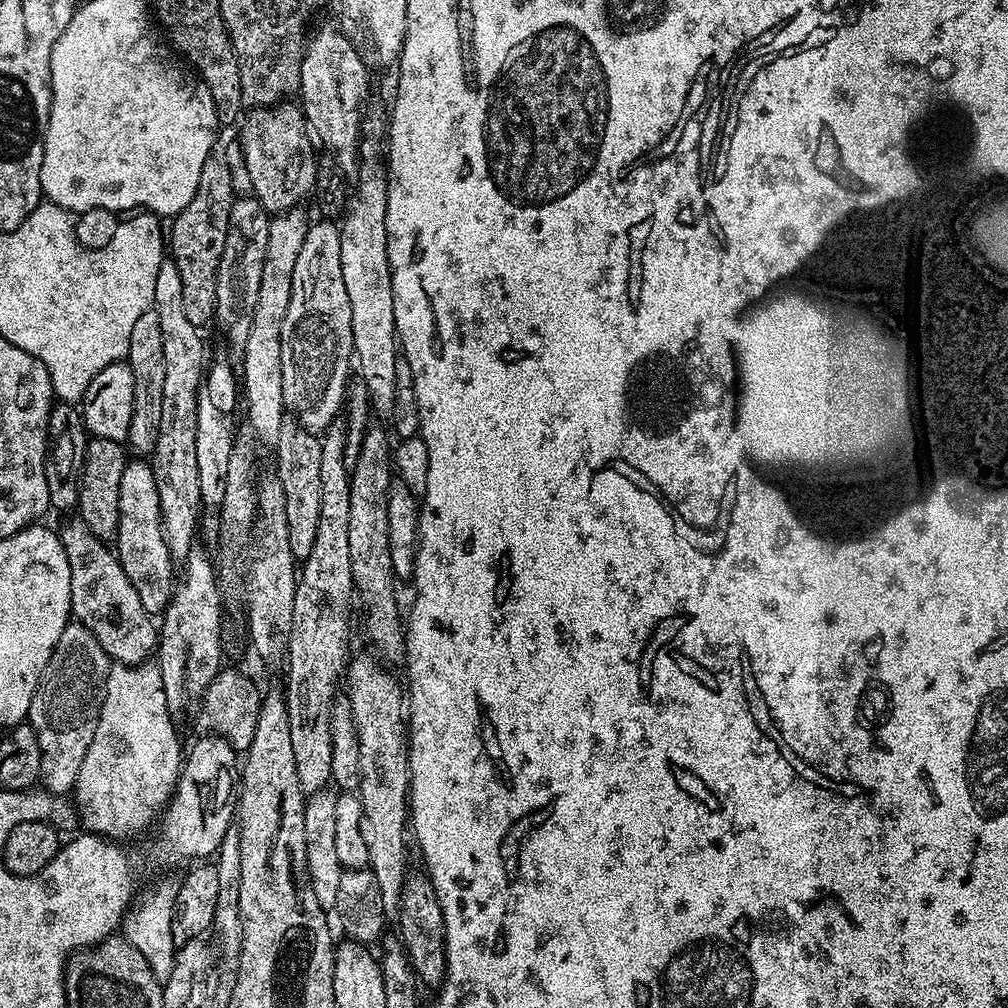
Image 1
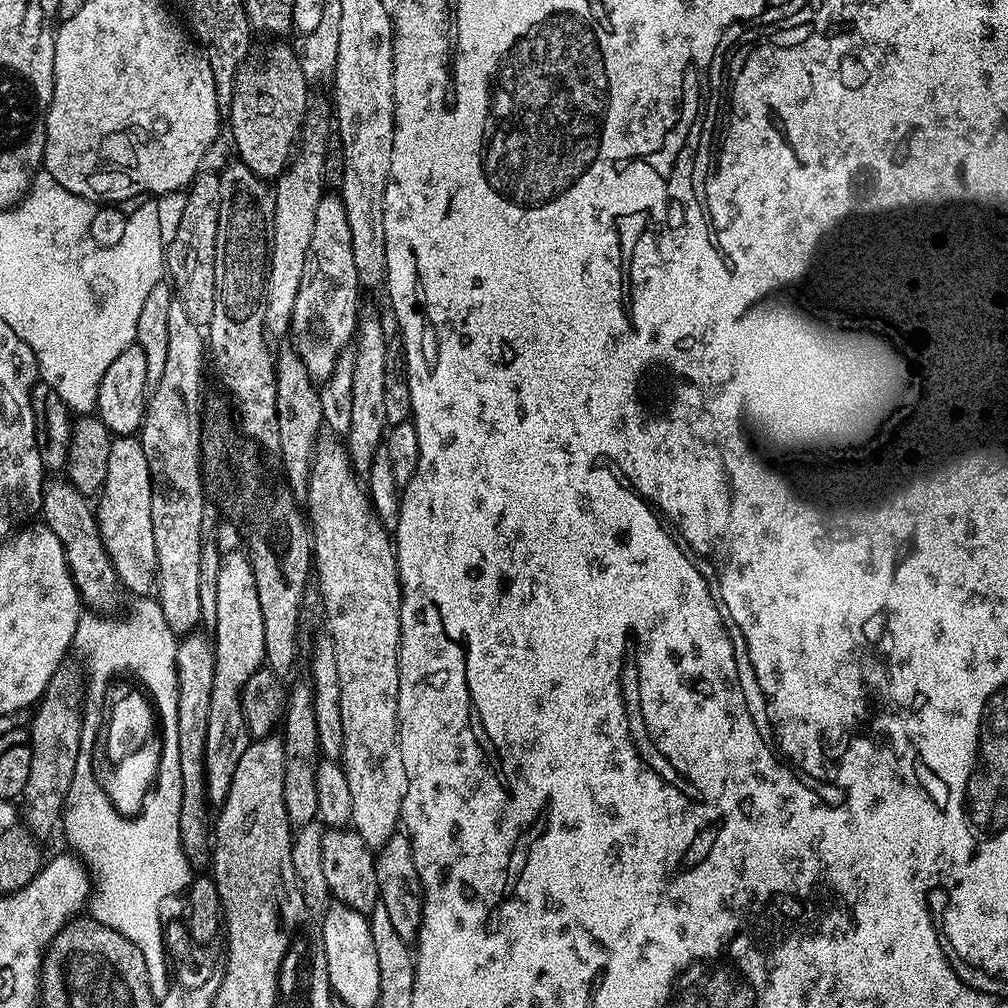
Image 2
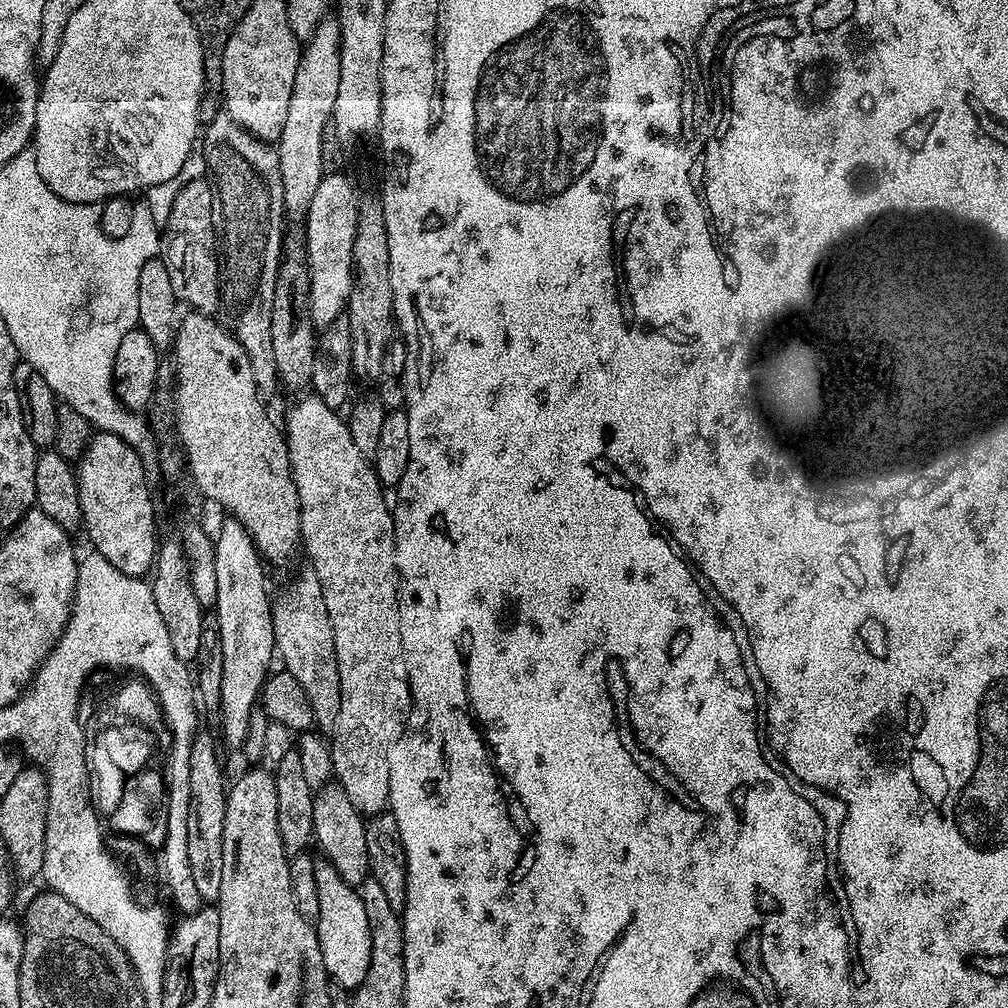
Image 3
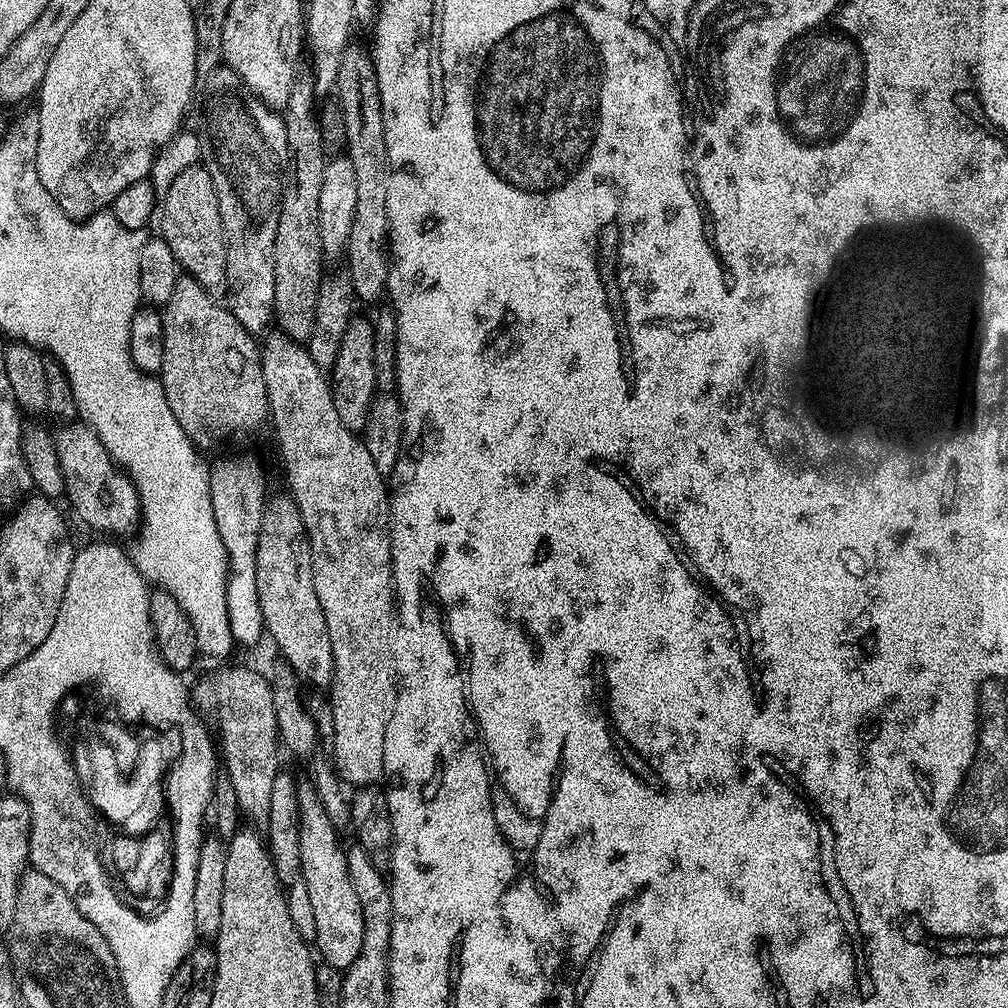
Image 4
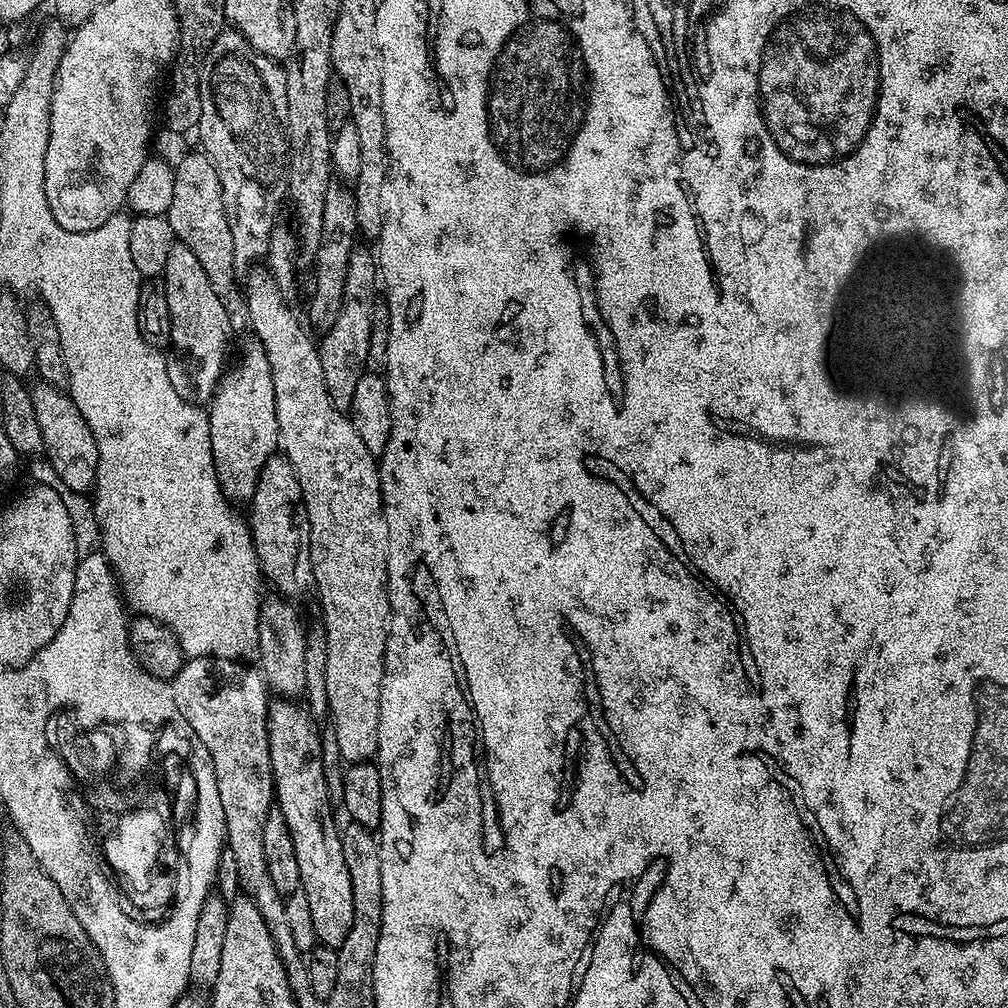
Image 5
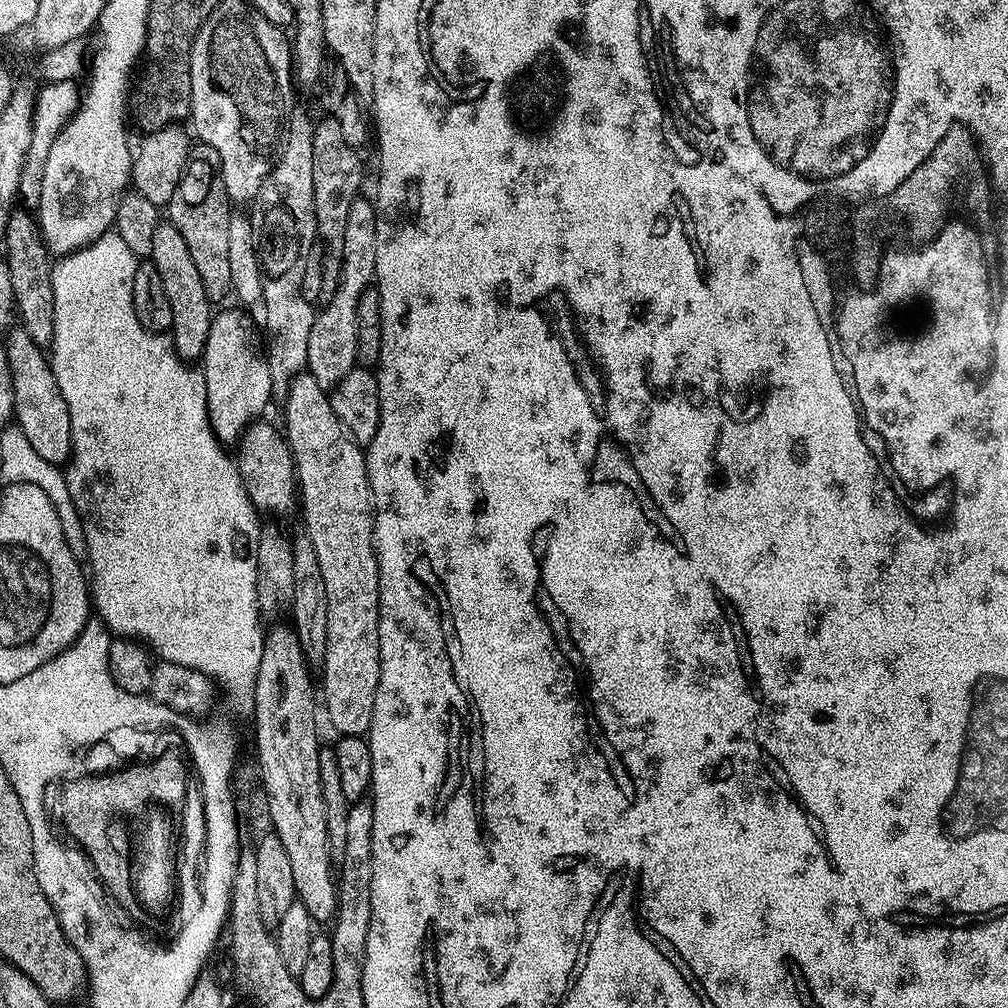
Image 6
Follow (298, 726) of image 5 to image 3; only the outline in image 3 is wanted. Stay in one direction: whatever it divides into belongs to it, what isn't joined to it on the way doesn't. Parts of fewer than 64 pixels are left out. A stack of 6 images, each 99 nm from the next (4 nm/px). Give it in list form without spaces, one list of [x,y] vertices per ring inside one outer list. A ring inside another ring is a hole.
[[[327,862],[317,863],[314,883],[318,886],[318,914],[314,927],[322,946],[322,962],[333,985],[356,990],[367,981],[374,964],[374,949],[370,942],[370,922],[359,891],[347,884],[338,870]]]

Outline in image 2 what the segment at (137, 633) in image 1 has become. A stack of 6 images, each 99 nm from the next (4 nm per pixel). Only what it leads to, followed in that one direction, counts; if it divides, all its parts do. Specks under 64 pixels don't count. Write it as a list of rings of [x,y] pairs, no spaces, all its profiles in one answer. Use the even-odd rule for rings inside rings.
[[[52,478],[45,483],[38,512],[44,515],[41,516],[44,525],[54,530],[54,534],[58,534],[58,542],[62,542],[68,569],[81,601],[87,607],[89,604],[92,610],[112,610],[122,593],[122,585],[110,554],[106,554],[106,546],[102,542],[96,513],[89,497],[82,495],[68,479]]]

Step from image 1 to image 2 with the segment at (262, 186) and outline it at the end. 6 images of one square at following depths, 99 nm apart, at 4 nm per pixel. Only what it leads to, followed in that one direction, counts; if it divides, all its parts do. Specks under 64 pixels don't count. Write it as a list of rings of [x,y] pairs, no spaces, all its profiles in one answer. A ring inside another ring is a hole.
[[[276,48],[264,64],[252,64],[241,67],[236,74],[236,82],[232,85],[232,103],[226,108],[226,124],[232,127],[232,140],[236,143],[236,152],[239,163],[244,164],[255,176],[272,182],[284,173],[297,147],[306,119],[308,105],[308,88],[310,81],[302,74],[300,57],[295,51],[288,48]]]

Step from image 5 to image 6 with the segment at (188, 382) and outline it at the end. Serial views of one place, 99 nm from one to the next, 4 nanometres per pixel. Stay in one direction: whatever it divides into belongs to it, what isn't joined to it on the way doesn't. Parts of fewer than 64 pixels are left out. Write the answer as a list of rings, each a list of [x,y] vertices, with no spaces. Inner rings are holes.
[[[161,222],[157,226],[150,262],[156,267],[158,274],[162,274],[162,284],[166,286],[166,296],[172,307],[170,335],[176,345],[176,352],[185,361],[199,361],[204,355],[210,322],[214,315],[214,304],[206,294],[206,286],[202,286],[194,254],[190,254],[190,246],[186,246],[186,238],[182,238],[180,229],[175,224]]]

